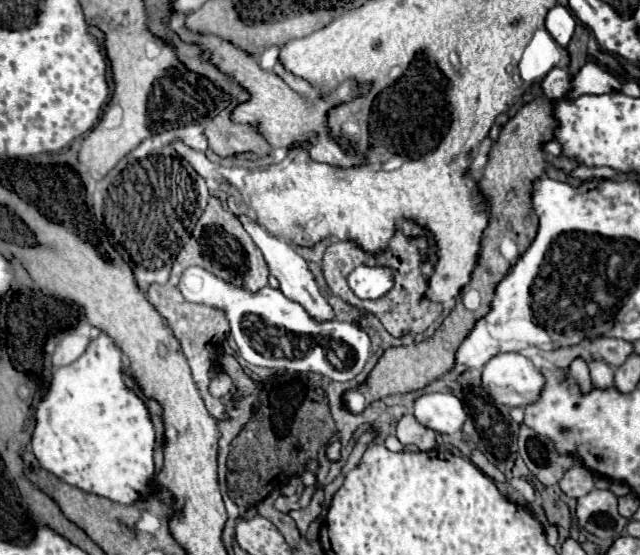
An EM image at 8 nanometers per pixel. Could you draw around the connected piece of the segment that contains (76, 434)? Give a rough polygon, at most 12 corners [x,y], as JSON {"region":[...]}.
{"region":[[105,333],[61,367],[31,449],[129,505],[155,473],[145,399]]}

